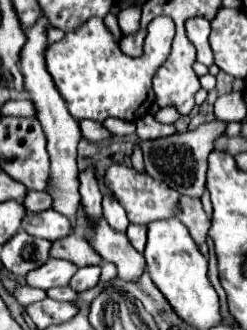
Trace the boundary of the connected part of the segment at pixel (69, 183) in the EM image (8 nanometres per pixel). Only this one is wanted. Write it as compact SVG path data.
M40 18L28 32L28 42L22 48L22 58L20 58L20 70L24 76L24 88L34 102L38 110L38 120L42 122L42 128L48 138L48 152L52 158L52 168L50 168L50 182L48 182L48 194L54 198L54 210L64 214L72 226L76 226L76 210L80 204L80 194L78 194L78 168L76 168L76 146L80 142L80 128L78 122L70 116L66 102L58 94L44 62L44 50L46 50L46 26L48 20Z

